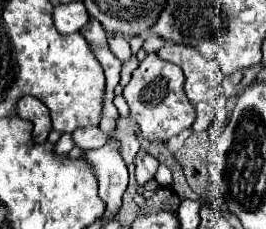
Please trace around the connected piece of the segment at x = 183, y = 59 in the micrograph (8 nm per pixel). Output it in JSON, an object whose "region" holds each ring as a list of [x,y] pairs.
{"region":[[[165,43],[163,49],[157,51],[157,55],[183,69],[185,75],[183,91],[193,105],[197,105],[203,99],[209,99],[209,95],[219,89],[219,65],[213,59],[199,55],[195,49]]]}

